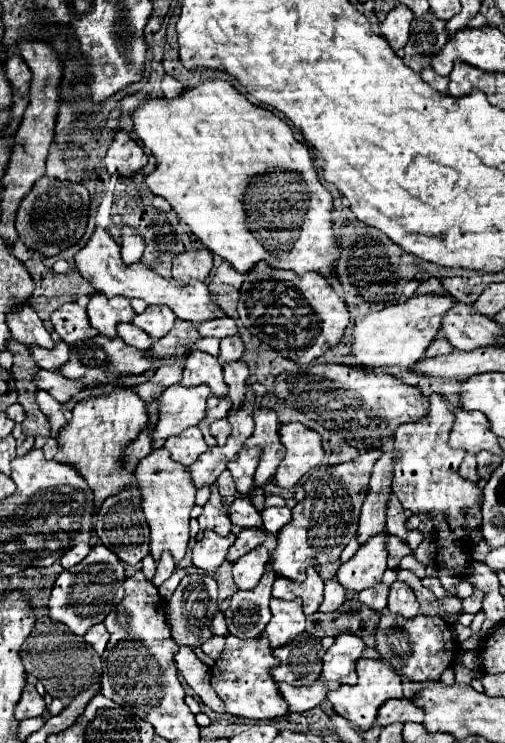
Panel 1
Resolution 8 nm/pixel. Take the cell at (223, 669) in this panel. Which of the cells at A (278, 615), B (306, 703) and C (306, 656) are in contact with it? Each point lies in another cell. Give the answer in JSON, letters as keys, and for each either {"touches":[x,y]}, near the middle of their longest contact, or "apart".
{"A":{"touches":[268,641]},"B":{"touches":[283,697]},"C":{"touches":[276,665]}}

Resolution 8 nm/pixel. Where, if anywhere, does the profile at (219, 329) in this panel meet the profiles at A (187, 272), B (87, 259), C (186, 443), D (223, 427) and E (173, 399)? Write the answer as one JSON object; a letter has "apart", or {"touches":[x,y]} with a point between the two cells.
{"A":"apart","B":{"touches":[206,320]},"C":"apart","D":"apart","E":"apart"}

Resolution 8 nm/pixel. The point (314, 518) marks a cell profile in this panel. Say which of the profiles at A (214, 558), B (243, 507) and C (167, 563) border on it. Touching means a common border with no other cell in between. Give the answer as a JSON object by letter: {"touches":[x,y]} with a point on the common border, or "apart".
{"A":"apart","B":"apart","C":"apart"}

